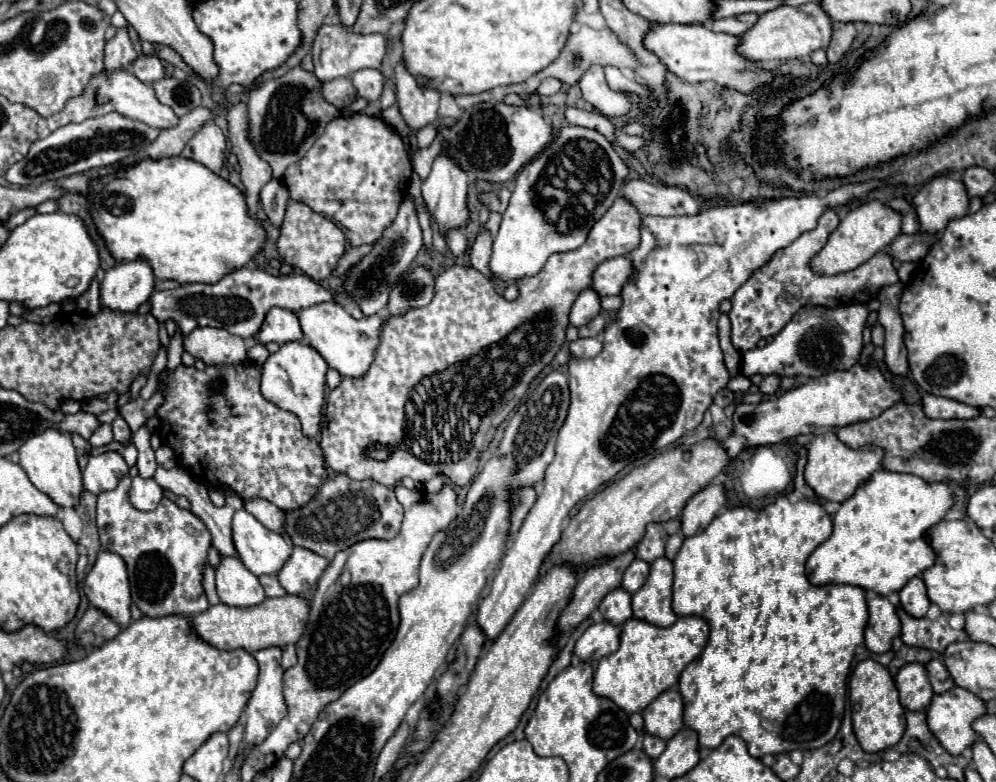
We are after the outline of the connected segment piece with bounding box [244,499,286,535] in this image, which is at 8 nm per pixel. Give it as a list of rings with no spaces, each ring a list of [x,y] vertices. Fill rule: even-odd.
[[[250,499],[250,501],[244,503],[244,509],[248,513],[252,513],[266,529],[276,531],[280,535],[286,535],[284,533],[284,511],[278,509],[276,505],[272,505],[270,501],[266,501],[266,499]]]

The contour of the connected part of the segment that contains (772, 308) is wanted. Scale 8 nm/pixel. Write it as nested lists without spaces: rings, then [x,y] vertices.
[[[836,211],[824,213],[820,217],[820,225],[808,233],[802,233],[788,249],[782,249],[772,257],[764,269],[758,269],[738,291],[732,295],[732,311],[728,313],[732,321],[732,345],[744,353],[756,347],[760,339],[772,337],[778,331],[786,327],[786,323],[792,319],[792,315],[806,307],[806,305],[820,305],[820,307],[840,307],[840,305],[852,305],[852,303],[868,303],[878,295],[878,291],[886,285],[892,285],[899,281],[896,269],[892,267],[894,257],[888,251],[876,253],[870,261],[864,265],[840,273],[840,275],[820,275],[812,271],[810,261],[812,257],[826,245],[830,233],[840,225],[840,217]]]

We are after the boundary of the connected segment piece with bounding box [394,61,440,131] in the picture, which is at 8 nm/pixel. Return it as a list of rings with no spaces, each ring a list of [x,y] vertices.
[[[398,61],[394,73],[398,87],[398,107],[410,129],[420,131],[424,125],[434,123],[440,105],[440,93],[432,87],[420,87],[408,73],[404,61]]]

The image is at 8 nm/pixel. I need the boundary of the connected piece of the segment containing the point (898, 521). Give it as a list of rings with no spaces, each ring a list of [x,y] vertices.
[[[880,469],[870,481],[860,485],[856,493],[842,503],[838,513],[834,515],[834,533],[816,547],[816,551],[808,557],[806,575],[812,585],[826,583],[848,583],[862,587],[866,591],[876,591],[880,595],[888,595],[892,591],[900,591],[912,577],[920,575],[928,567],[934,565],[936,553],[930,547],[928,531],[940,523],[950,507],[954,505],[954,489],[950,481],[928,483],[922,477],[908,473],[894,473]]]

